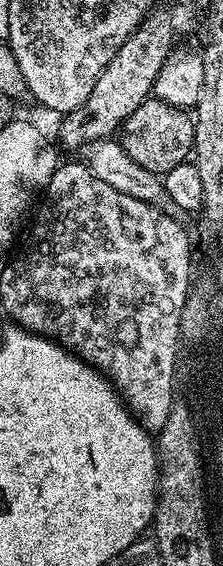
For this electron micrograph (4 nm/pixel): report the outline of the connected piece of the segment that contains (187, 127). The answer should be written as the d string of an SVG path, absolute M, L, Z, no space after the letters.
M149 97L122 123L121 144L141 169L149 169L149 173L162 177L169 173L169 169L188 162L195 145L195 125L184 108Z

